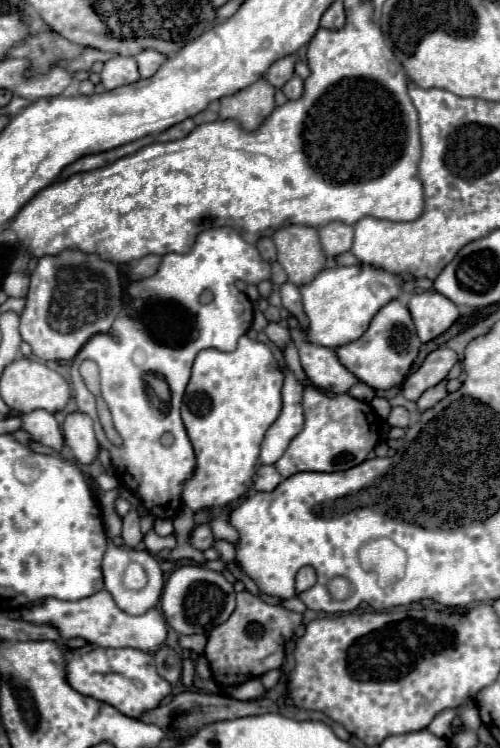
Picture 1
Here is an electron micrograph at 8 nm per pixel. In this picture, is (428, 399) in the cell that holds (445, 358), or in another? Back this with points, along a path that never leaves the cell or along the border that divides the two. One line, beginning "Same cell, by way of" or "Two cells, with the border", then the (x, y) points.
Two cells, with the border (414, 404), (427, 389), (448, 378)

